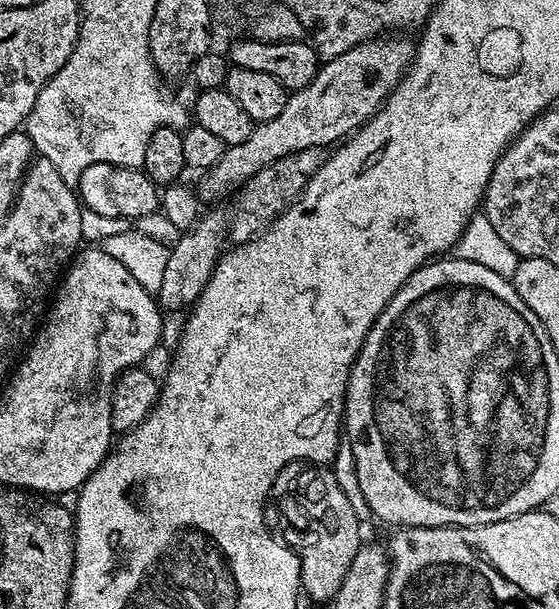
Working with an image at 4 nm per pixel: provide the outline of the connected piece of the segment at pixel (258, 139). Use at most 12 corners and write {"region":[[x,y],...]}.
{"region":[[375,36],[325,59],[274,119],[226,147],[196,186],[237,191],[292,152],[364,125],[414,60]]}

